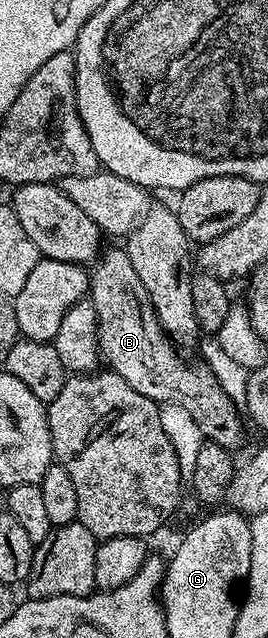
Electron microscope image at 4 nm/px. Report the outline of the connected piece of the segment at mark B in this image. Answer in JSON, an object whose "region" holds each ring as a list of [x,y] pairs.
{"region":[[[105,248],[96,258],[90,269],[90,300],[94,303],[94,311],[98,315],[96,342],[100,348],[103,364],[111,372],[122,375],[122,379],[126,379],[126,383],[130,383],[130,387],[134,387],[138,395],[146,395],[146,399],[155,401],[161,406],[177,405],[182,407],[182,411],[190,411],[190,419],[196,424],[196,428],[202,431],[205,439],[218,443],[223,449],[236,451],[244,441],[245,418],[241,410],[228,398],[226,391],[222,391],[218,379],[214,379],[214,371],[210,371],[208,365],[203,363],[191,365],[190,362],[180,358],[181,350],[162,327],[152,306],[150,295],[146,287],[142,287],[142,279],[138,279],[134,263],[130,263],[127,248]]]}

